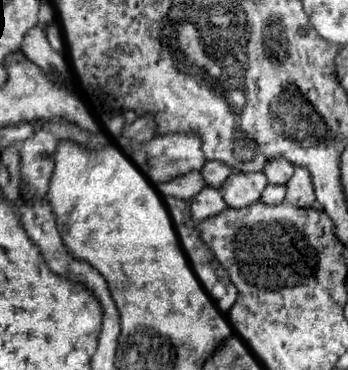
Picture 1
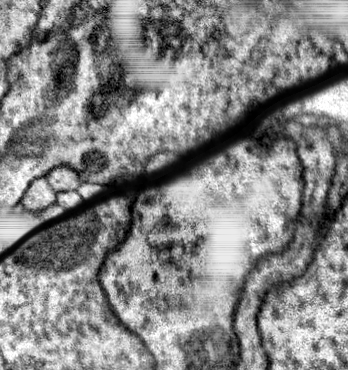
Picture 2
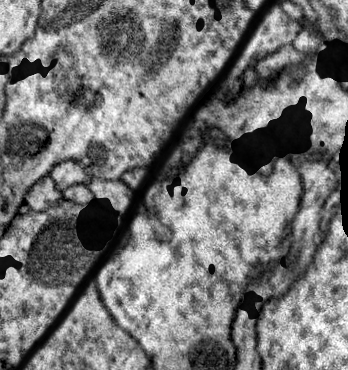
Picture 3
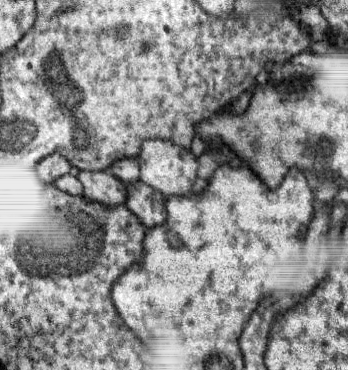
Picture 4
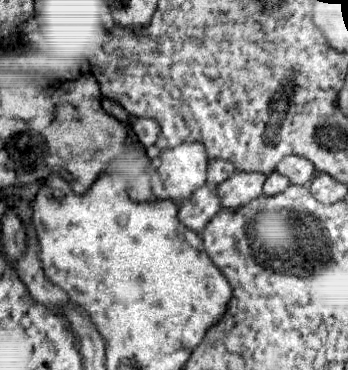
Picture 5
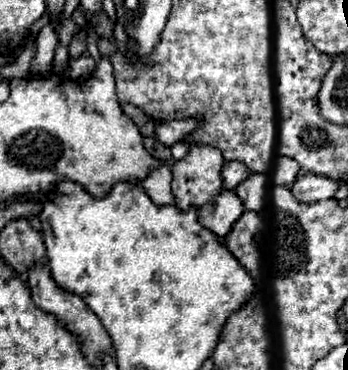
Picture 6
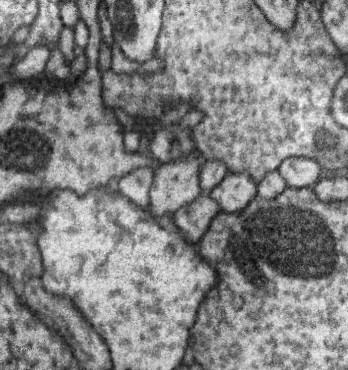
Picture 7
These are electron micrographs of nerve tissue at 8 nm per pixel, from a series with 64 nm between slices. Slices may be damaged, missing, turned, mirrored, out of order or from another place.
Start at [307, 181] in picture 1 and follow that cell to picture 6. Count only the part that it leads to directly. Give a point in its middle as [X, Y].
[308, 188]

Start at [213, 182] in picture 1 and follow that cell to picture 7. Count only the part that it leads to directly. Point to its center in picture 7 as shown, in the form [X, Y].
[211, 173]

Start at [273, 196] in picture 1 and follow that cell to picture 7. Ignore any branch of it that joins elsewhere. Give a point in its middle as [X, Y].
[271, 186]

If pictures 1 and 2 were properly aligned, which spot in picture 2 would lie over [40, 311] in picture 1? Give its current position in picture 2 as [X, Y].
[318, 311]

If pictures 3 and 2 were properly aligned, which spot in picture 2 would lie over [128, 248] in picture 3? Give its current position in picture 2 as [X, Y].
[133, 241]

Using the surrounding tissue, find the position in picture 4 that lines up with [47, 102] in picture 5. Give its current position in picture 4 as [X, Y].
[300, 102]

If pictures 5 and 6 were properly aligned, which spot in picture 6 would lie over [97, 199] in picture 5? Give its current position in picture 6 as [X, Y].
[117, 200]

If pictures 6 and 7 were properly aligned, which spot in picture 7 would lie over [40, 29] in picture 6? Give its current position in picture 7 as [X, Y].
[31, 29]

